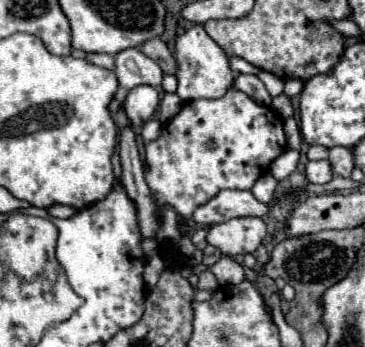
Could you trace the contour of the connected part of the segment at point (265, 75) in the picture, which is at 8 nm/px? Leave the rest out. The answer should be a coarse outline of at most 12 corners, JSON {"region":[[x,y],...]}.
{"region":[[259,72],[271,96],[283,94],[283,80],[271,72]]}

